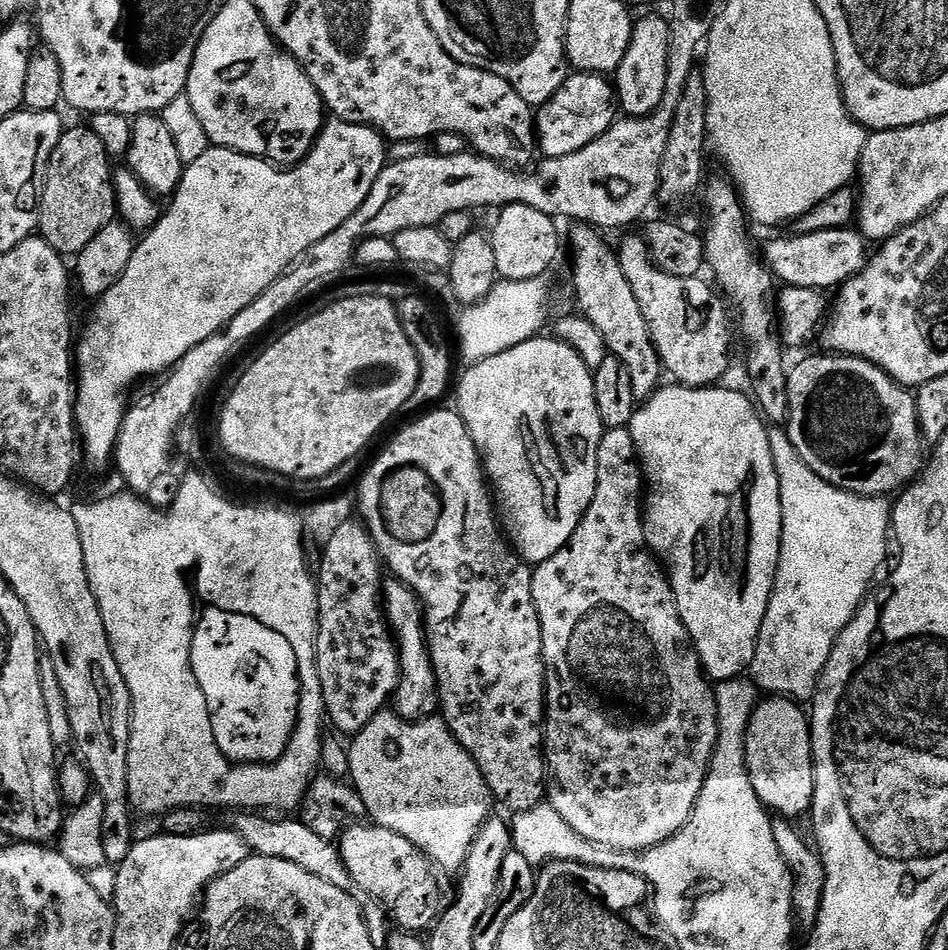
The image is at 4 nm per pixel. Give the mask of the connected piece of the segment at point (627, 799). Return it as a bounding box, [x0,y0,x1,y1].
[532,428,719,852]

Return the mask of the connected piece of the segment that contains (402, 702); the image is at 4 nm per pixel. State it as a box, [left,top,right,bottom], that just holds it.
[382,578,440,720]

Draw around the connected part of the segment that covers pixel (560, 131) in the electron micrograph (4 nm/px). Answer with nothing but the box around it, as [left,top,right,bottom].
[535,72,618,158]

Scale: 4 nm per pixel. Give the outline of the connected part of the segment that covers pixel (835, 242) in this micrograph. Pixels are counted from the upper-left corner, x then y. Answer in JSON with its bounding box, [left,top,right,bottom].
[762,227,870,289]

